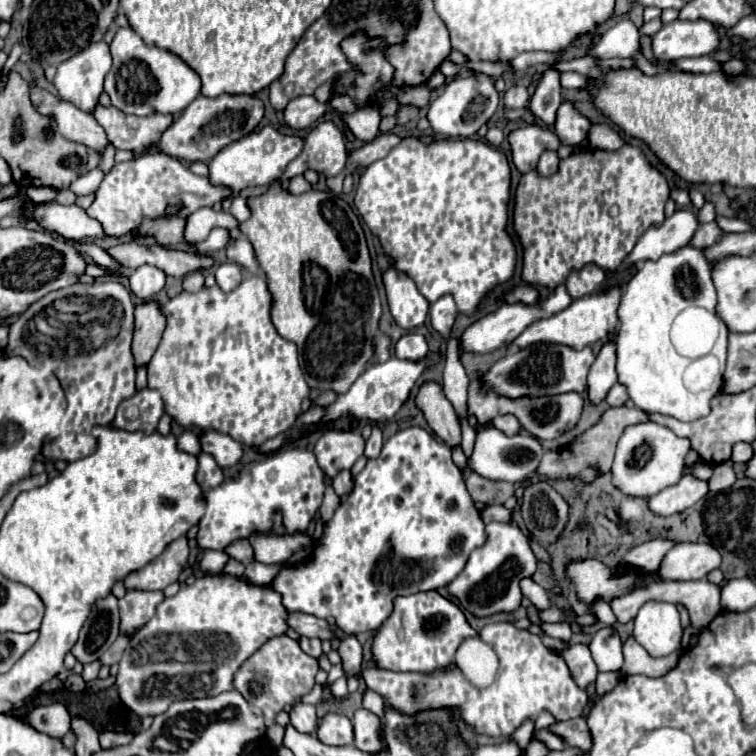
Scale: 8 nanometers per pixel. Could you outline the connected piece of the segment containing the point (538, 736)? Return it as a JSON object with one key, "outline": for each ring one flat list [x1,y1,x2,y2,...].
{"outline":[[547,729,533,731,533,739,535,739,535,741,541,741,549,751,561,751,561,749,565,747,563,739,557,737,557,735,553,735,553,733,549,733]]}

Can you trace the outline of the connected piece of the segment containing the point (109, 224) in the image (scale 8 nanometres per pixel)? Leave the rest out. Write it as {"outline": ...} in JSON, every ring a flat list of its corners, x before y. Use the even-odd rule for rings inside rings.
{"outline":[[141,153,135,159,113,165,111,173,105,175,101,187,97,189,95,201,87,209,87,215,103,225,107,237,123,239,133,235,133,231,139,229,145,219,165,217,165,211,169,207,181,205,177,215,187,217,193,211,201,207,211,207,213,203,231,195,233,189,227,189,227,185,211,185,207,177,191,173,189,167,177,159,171,159,167,155]]}

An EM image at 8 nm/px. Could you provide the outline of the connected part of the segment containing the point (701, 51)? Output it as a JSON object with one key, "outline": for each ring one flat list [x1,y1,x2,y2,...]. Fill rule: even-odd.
{"outline":[[671,21,653,35,653,53,659,61,703,57,719,49,719,31,711,21]]}

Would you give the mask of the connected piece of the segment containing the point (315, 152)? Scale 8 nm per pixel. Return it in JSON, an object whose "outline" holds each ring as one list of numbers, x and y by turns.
{"outline":[[325,119,309,131,303,153,287,167,285,175,291,179,307,169,313,169,325,177,335,177,345,169,345,159,345,135,339,125,335,125,331,119]]}

